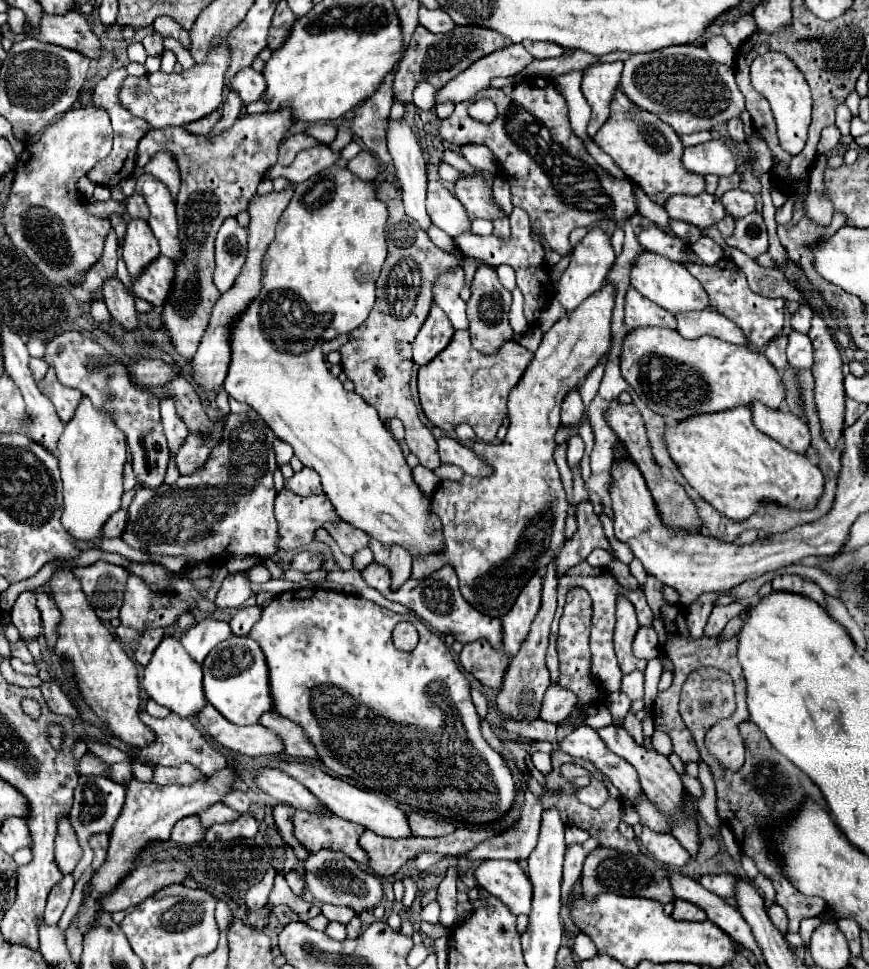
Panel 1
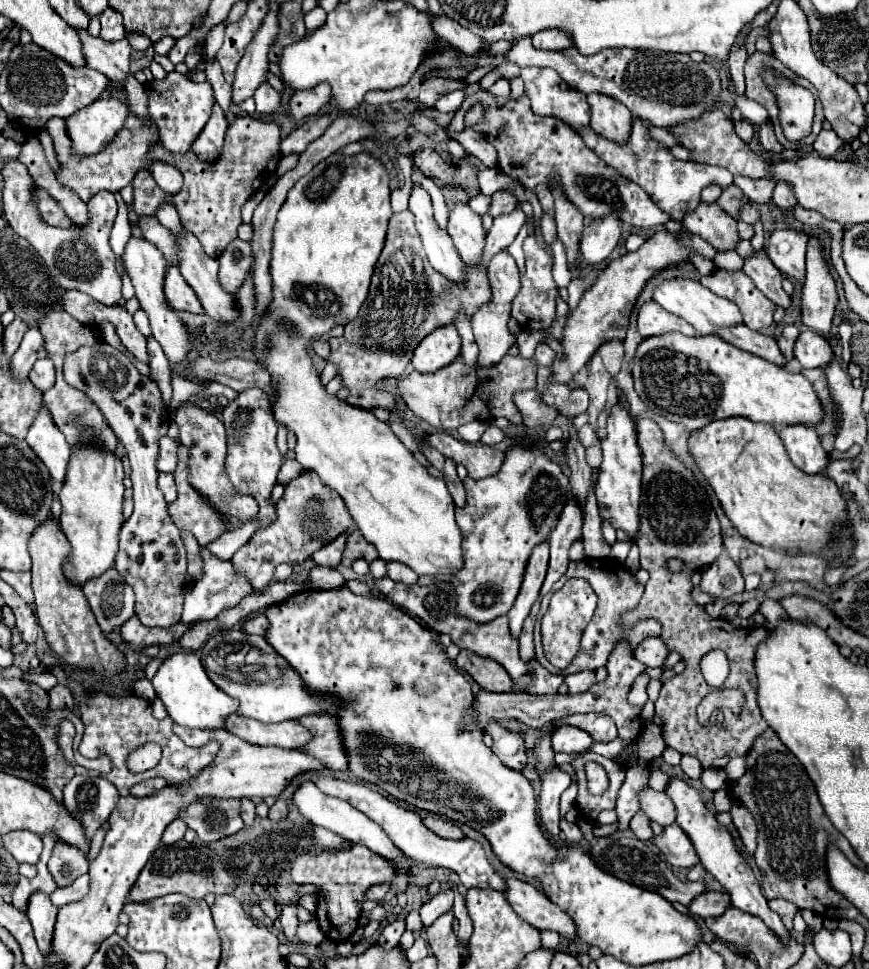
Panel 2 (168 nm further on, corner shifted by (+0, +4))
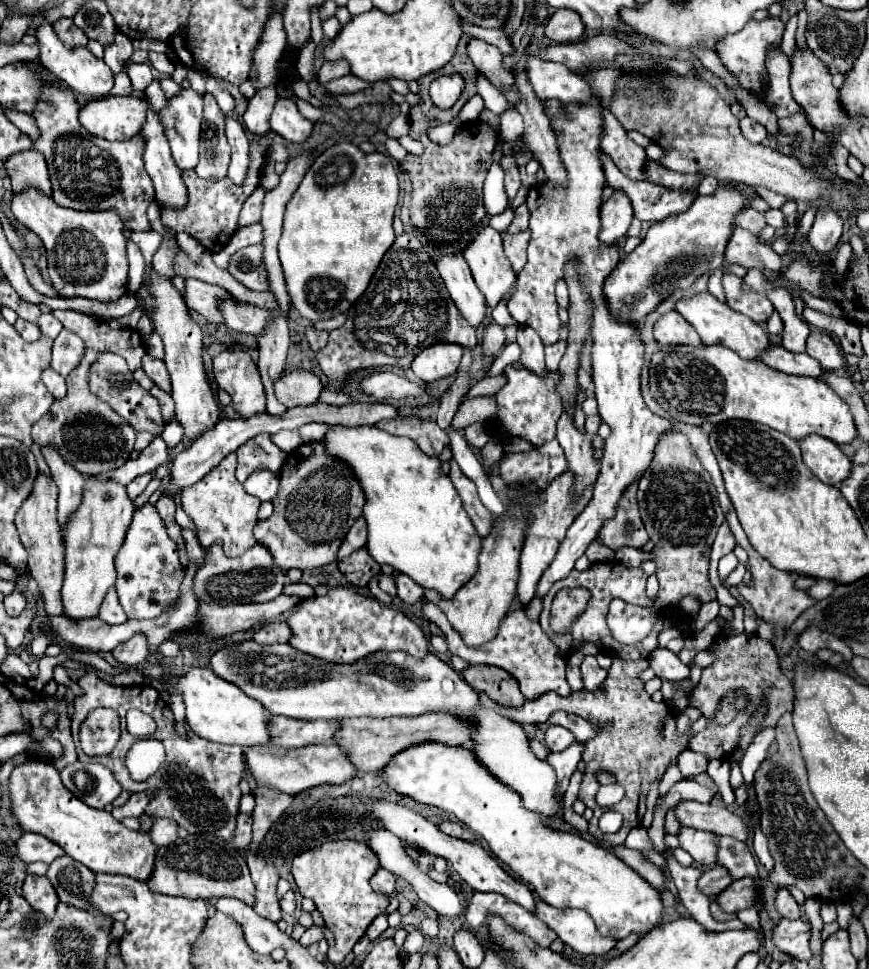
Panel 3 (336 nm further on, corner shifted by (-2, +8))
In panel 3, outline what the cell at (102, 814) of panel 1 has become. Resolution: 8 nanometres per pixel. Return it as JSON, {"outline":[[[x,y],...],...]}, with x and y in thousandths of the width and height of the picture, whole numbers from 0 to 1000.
{"outline":[[[87,785],[83,789],[76,789],[69,796],[69,802],[81,818],[110,835],[120,835],[120,831],[129,829],[140,816],[127,794],[115,787]]]}

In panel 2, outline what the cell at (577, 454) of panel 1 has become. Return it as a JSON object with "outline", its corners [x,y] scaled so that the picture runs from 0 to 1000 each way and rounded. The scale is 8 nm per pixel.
{"outline":[[[672,439],[672,441],[665,445],[665,453],[667,453],[667,457],[670,457],[672,461],[677,461],[677,459],[681,459],[681,457],[688,455],[688,449],[686,449],[686,445],[681,445],[681,441]]]}

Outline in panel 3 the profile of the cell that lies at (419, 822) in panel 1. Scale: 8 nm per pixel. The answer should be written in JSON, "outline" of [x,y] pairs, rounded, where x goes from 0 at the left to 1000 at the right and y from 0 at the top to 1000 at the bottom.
{"outline":[[[513,845],[513,847],[509,847],[504,853],[506,853],[506,858],[511,858],[511,860],[518,862],[518,864],[525,864],[525,866],[532,866],[532,868],[548,868],[548,862],[545,862],[539,853],[529,851],[529,849],[522,847],[522,845]]]}

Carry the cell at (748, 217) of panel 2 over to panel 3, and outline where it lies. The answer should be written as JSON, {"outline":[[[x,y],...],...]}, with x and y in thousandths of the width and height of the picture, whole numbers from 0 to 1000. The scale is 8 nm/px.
{"outline":[[[886,216],[886,218],[879,220],[879,222],[881,222],[881,230],[888,232],[891,236],[898,236],[898,234],[904,232],[904,224],[902,224],[902,220],[895,218],[895,216]]]}

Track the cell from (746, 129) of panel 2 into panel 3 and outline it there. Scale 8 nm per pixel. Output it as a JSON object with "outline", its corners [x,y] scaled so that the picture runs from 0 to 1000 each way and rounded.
{"outline":[[[863,121],[852,123],[852,133],[854,133],[854,139],[856,139],[861,146],[865,146],[865,148],[877,148],[877,146],[881,146],[881,141],[884,141],[884,135],[879,133],[879,129],[870,127],[870,125],[863,123]]]}

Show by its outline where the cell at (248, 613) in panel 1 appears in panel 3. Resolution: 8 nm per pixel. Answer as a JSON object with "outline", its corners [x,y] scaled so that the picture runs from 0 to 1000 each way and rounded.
{"outline":[[[315,641],[304,645],[292,653],[292,662],[299,666],[315,666],[315,664],[331,664],[336,657],[334,645],[329,641]]]}

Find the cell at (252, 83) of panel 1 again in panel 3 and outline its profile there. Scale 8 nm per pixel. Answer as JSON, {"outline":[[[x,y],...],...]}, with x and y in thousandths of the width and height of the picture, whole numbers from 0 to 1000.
{"outline":[[[320,102],[311,121],[313,135],[334,148],[348,148],[359,139],[361,127],[350,123],[336,102]]]}

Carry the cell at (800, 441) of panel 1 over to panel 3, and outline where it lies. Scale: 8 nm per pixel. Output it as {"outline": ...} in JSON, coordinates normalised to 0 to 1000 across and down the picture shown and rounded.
{"outline":[[[932,451],[921,457],[921,463],[925,478],[944,496],[967,503],[967,498],[978,492],[980,478],[962,457],[955,457],[953,453]]]}

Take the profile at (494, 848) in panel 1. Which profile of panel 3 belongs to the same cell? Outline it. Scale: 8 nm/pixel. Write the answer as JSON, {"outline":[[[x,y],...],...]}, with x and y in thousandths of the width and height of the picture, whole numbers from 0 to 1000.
{"outline":[[[428,827],[428,839],[430,843],[437,847],[440,853],[444,853],[446,858],[451,858],[456,864],[460,864],[463,868],[472,870],[472,872],[479,872],[481,876],[490,878],[490,880],[497,880],[497,882],[504,882],[504,884],[511,884],[516,886],[520,893],[522,893],[522,899],[545,917],[545,920],[552,920],[552,922],[575,922],[580,924],[582,928],[601,934],[605,940],[610,940],[612,944],[617,942],[617,930],[614,930],[614,924],[610,920],[608,913],[594,909],[591,905],[588,905],[575,895],[573,886],[568,882],[564,882],[555,872],[550,870],[539,870],[539,868],[529,868],[529,866],[522,866],[522,864],[516,864],[513,860],[509,860],[499,849],[495,849],[493,845],[488,845],[486,841],[476,839],[474,835],[460,831],[460,829],[446,829],[446,827]]]}

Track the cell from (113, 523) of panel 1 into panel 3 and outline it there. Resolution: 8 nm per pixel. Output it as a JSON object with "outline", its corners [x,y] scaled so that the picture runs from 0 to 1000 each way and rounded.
{"outline":[[[168,488],[168,490],[161,490],[159,494],[154,494],[145,505],[147,505],[147,511],[150,511],[150,515],[157,515],[166,505],[168,505],[168,501],[173,498],[173,494],[175,494],[175,490],[173,488]]]}

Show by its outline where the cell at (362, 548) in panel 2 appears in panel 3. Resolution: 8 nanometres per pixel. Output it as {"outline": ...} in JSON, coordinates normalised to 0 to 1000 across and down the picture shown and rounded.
{"outline":[[[421,567],[407,569],[398,577],[391,577],[387,583],[389,583],[389,589],[400,598],[405,606],[417,606],[417,608],[423,606],[430,593],[437,591],[437,583],[430,581],[430,577],[426,577]]]}

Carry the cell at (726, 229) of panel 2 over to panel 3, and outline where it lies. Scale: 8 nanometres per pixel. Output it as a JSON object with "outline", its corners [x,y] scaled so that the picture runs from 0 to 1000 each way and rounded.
{"outline":[[[847,234],[845,243],[835,255],[835,269],[854,273],[856,278],[872,276],[895,282],[900,278],[900,265],[895,265],[886,253],[872,249],[870,243],[863,243],[858,236]]]}

